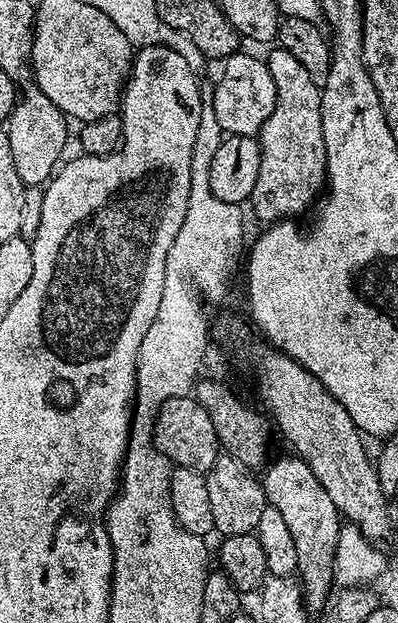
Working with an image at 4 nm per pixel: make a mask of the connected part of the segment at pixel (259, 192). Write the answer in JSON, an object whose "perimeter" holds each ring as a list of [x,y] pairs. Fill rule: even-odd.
{"perimeter":[[[278,46],[272,47],[271,53],[265,56],[265,63],[269,74],[275,83],[275,104],[271,107],[271,113],[265,123],[263,129],[257,134],[259,142],[259,153],[261,154],[261,170],[257,174],[257,186],[253,186],[253,194],[249,201],[249,207],[255,211],[255,216],[259,220],[264,220],[264,225],[270,226],[279,223],[280,220],[288,218],[299,218],[299,215],[310,206],[311,203],[320,199],[321,193],[324,191],[327,183],[327,155],[325,154],[325,134],[323,133],[323,119],[321,118],[321,90],[313,82],[313,78],[309,78],[309,74],[301,67],[301,62],[297,62],[297,58],[293,58],[293,54],[289,54],[289,50]]]}

